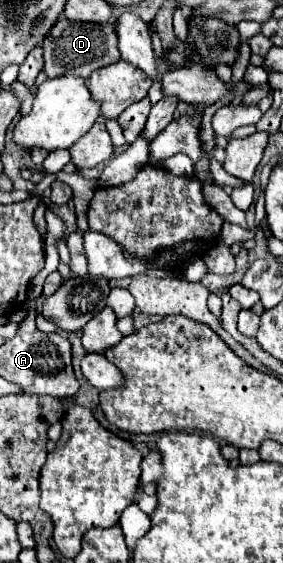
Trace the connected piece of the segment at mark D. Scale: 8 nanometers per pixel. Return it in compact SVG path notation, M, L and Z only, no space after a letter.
M59 18L59 22L53 26L49 36L43 42L43 54L45 54L45 72L49 78L63 76L63 74L75 74L81 78L89 78L93 70L113 64L121 58L117 50L117 36L111 24L93 24L93 22L71 22L67 18Z

